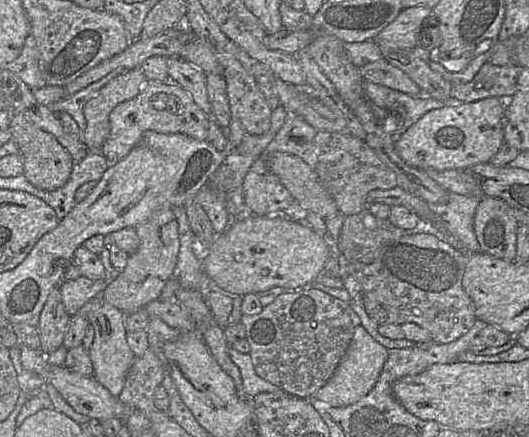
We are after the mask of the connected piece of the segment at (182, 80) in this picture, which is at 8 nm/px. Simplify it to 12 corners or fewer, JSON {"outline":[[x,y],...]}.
{"outline":[[179,56],[168,58],[168,75],[212,115],[206,75]]}

